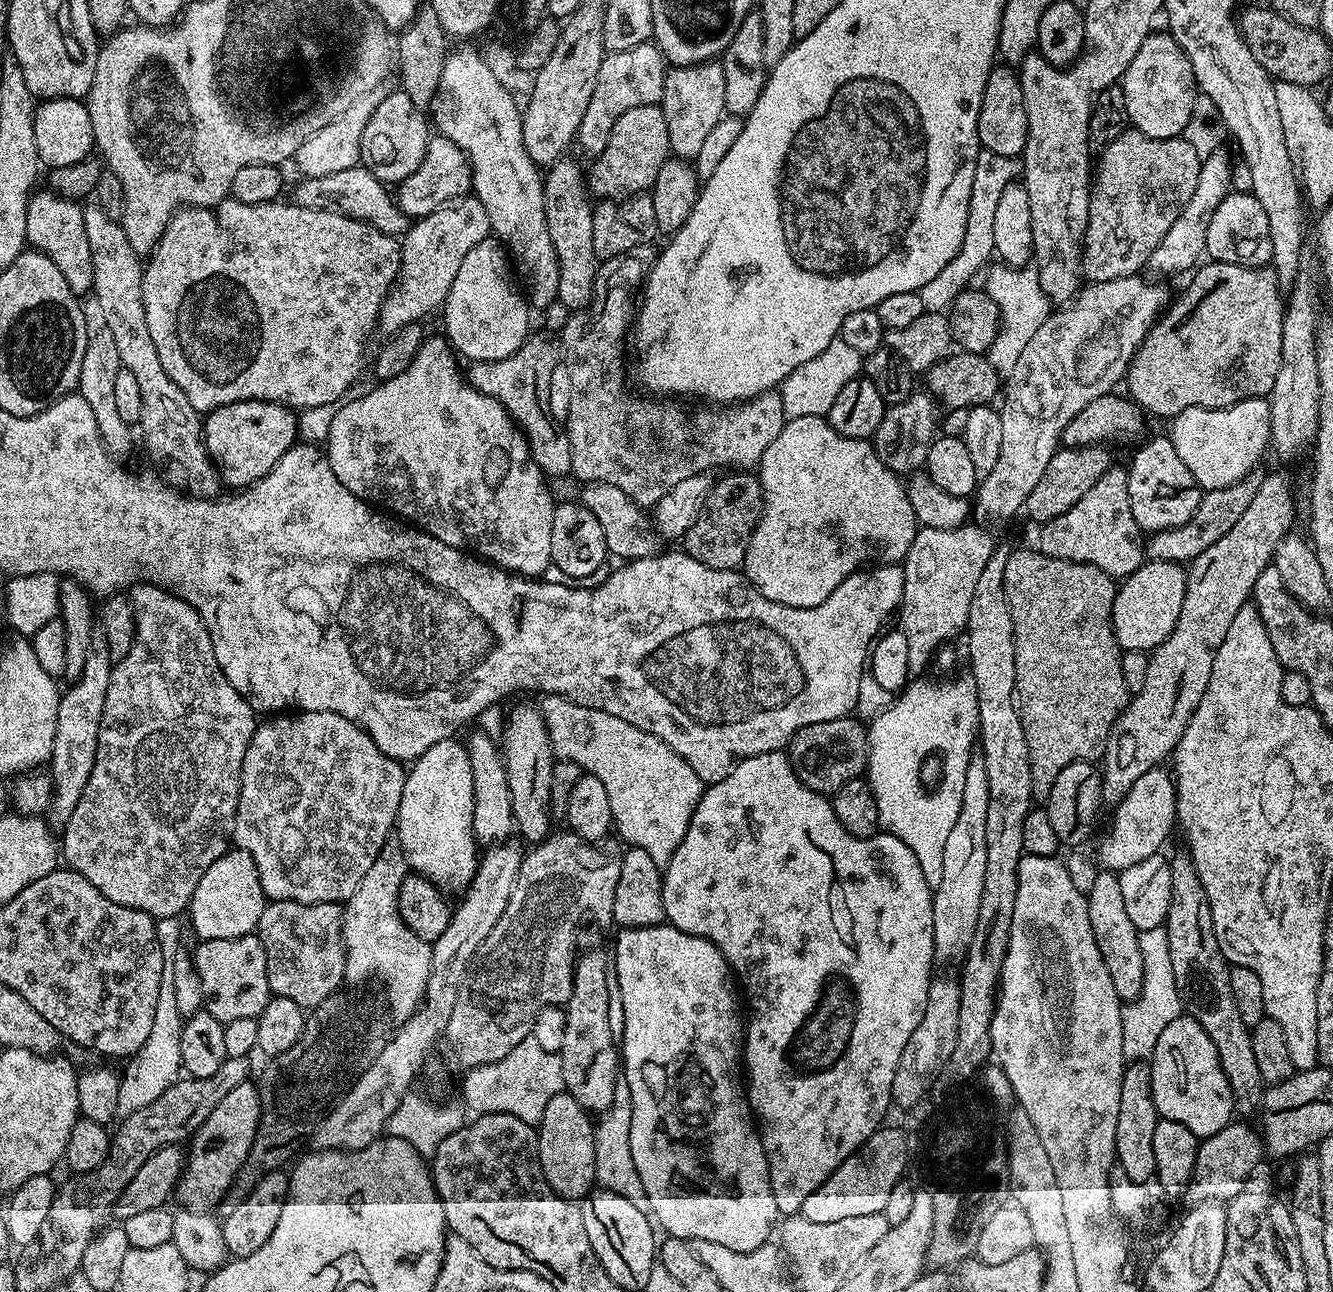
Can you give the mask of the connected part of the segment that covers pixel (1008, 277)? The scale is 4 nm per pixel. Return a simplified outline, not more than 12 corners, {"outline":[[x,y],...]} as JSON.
{"outline":[[1033,267],[987,271],[1002,319],[988,361],[1012,371],[1052,303]]}

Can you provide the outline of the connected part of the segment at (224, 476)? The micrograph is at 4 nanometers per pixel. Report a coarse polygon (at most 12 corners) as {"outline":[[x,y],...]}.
{"outline":[[284,404],[218,406],[202,435],[221,481],[266,478],[298,440]]}

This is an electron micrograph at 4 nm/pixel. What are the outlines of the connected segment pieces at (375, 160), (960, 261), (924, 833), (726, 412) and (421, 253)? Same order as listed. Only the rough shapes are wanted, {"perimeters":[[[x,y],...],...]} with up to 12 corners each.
{"perimeters":[[[403,90],[384,94],[362,132],[359,161],[399,185],[422,166],[425,113]],[[981,149],[962,246],[918,291],[945,313],[995,255],[998,198],[1022,176],[1017,157]],[[971,674],[916,678],[868,729],[866,779],[883,831],[934,890],[949,828],[892,828],[898,798],[942,750],[968,766],[978,740]],[[651,243],[601,261],[558,335],[571,475],[655,506],[752,470],[780,392],[675,408],[624,389]],[[474,194],[409,223],[379,331],[439,313],[491,232]]]}

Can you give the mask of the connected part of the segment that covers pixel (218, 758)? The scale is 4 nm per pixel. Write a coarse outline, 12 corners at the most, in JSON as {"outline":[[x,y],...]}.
{"outline":[[134,584],[62,860],[179,917],[258,723],[194,606]]}

